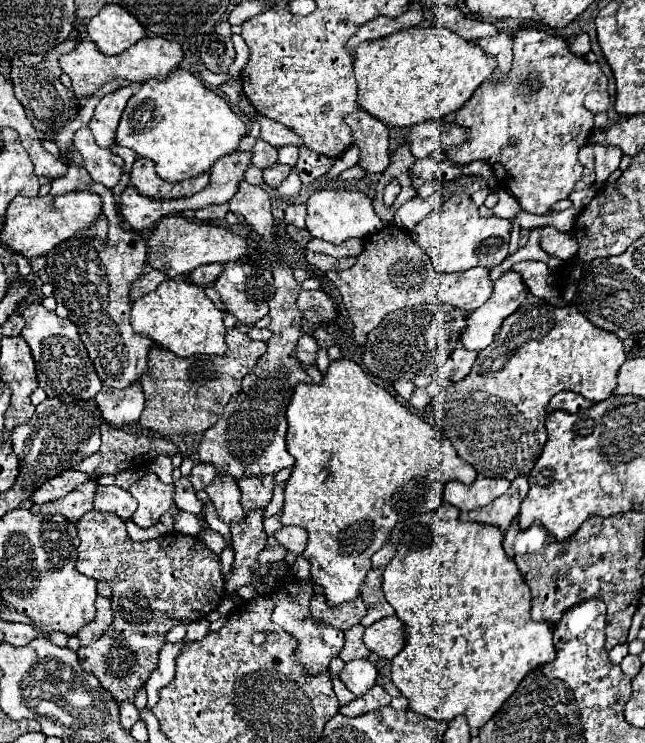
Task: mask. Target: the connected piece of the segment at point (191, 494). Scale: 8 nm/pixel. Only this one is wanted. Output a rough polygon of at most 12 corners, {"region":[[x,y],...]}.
{"region":[[188,478],[174,482],[174,502],[180,510],[200,514],[204,504]]}

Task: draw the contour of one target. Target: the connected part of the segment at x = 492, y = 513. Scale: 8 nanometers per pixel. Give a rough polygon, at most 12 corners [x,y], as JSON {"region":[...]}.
{"region":[[528,478],[512,480],[510,490],[484,508],[462,512],[462,522],[498,526],[506,532],[518,514]]}

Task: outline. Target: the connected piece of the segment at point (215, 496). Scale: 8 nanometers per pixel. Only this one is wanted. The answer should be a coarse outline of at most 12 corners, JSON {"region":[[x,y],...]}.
{"region":[[218,476],[204,488],[216,504],[218,518],[244,522],[242,492],[228,476]]}

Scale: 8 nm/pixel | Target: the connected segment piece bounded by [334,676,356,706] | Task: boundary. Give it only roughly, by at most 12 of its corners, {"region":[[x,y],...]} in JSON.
{"region":[[334,678],[334,692],[340,706],[352,702],[356,696],[342,684]]}

